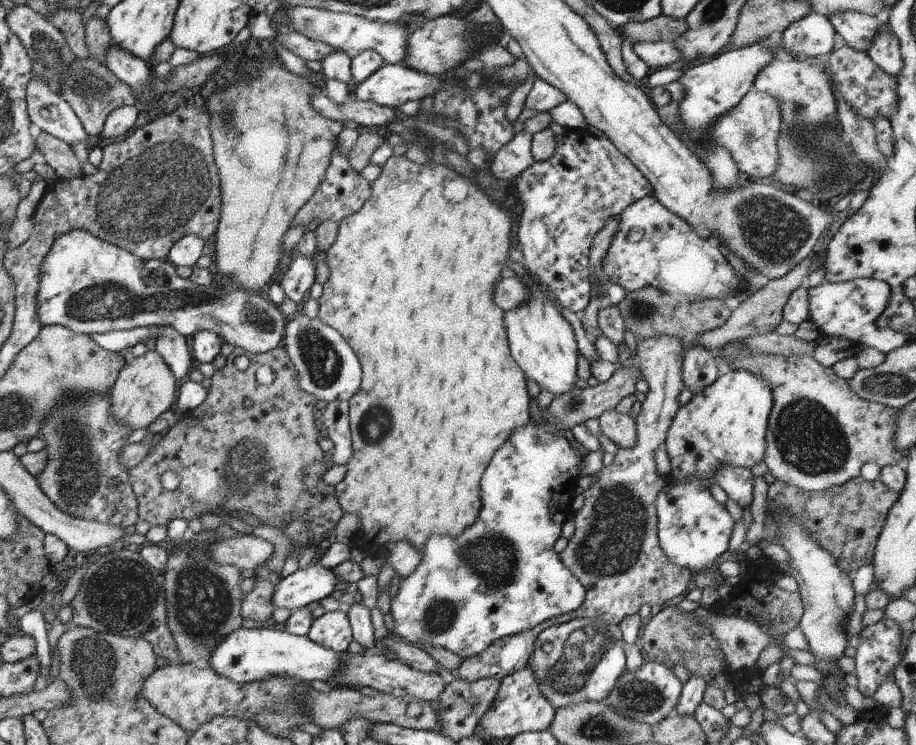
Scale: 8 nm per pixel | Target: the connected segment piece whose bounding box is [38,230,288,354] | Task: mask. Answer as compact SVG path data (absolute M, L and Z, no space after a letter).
M72 230L62 236L60 236L56 242L54 242L48 256L40 266L40 286L38 288L38 321L46 326L61 325L77 334L97 334L97 333L110 333L111 331L128 331L134 330L140 327L156 327L172 326L176 332L182 334L182 336L193 336L200 332L200 330L212 330L218 337L222 338L225 343L229 343L234 347L242 348L244 351L252 352L253 354L266 353L276 348L276 346L283 344L285 336L285 328L287 319L281 310L272 301L262 298L260 293L250 294L246 290L235 290L234 288L225 288L216 280L209 288L206 286L197 286L193 284L189 279L180 278L176 274L176 268L170 262L166 260L148 260L144 261L138 256L115 246L114 244L100 240L100 238L94 237L94 234L86 230Z

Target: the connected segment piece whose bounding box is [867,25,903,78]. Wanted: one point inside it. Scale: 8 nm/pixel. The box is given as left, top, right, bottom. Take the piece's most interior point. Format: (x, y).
(885, 51)

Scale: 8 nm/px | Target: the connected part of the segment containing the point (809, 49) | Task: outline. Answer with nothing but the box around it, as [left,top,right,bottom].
[781,11,838,59]

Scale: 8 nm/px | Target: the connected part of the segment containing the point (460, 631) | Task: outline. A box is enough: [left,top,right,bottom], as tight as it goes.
[389,421,585,660]

